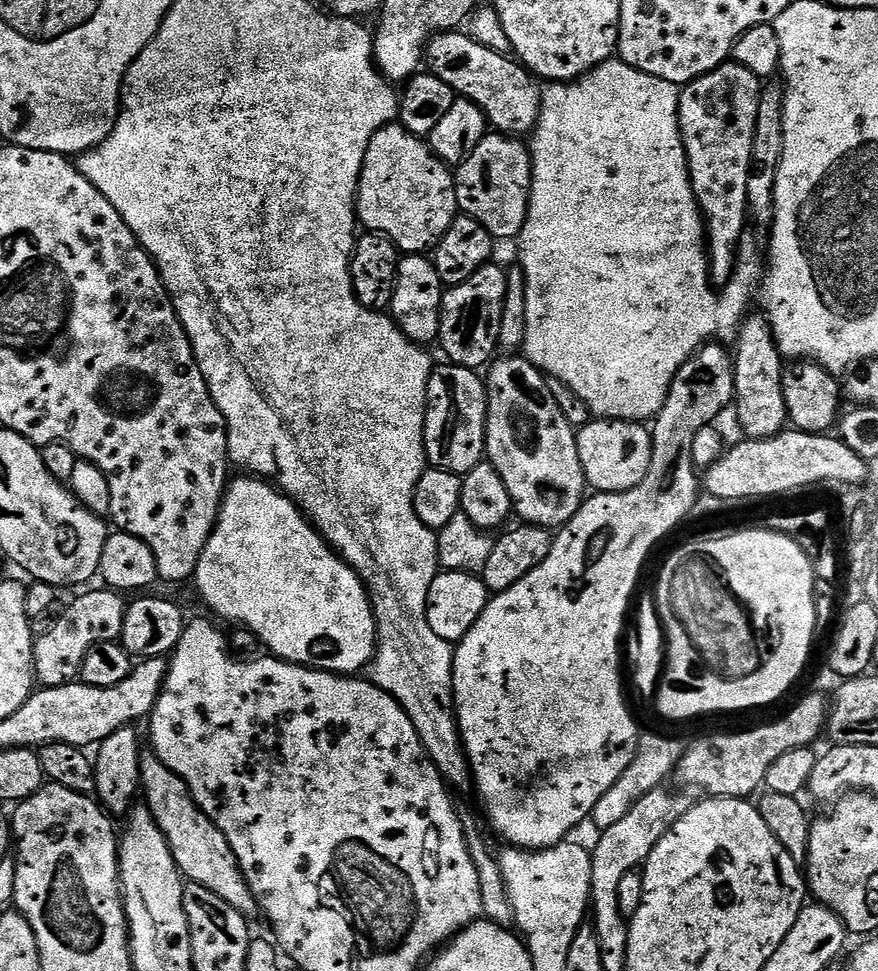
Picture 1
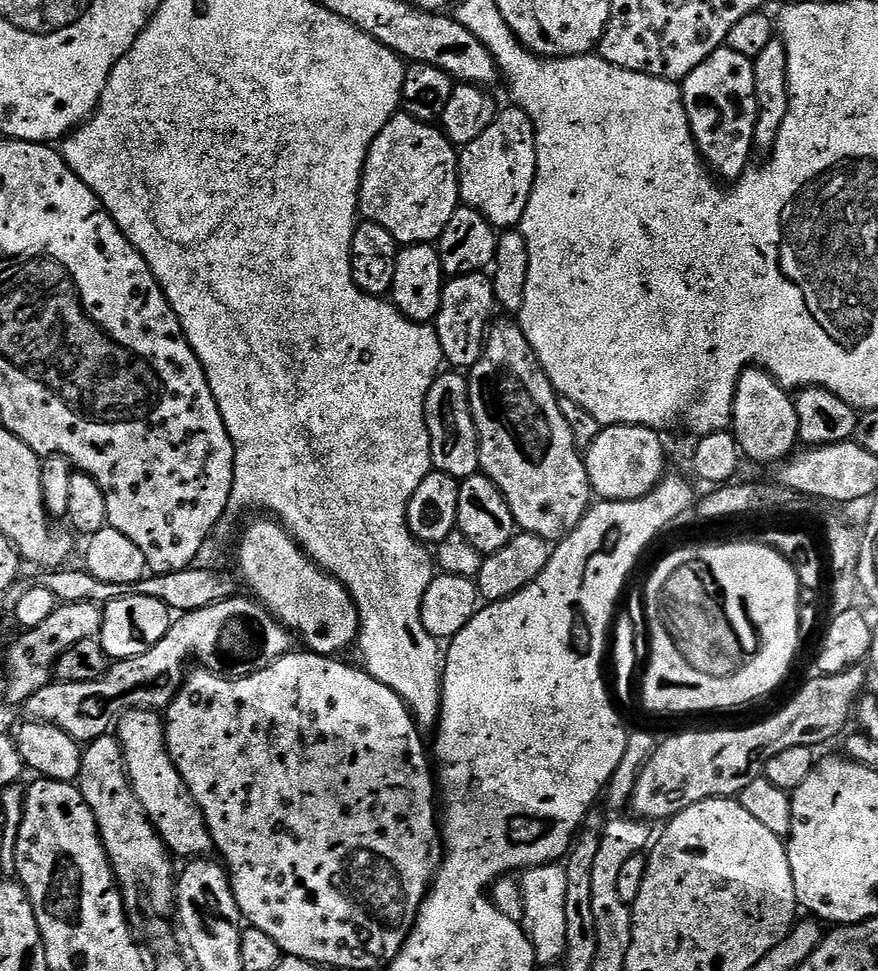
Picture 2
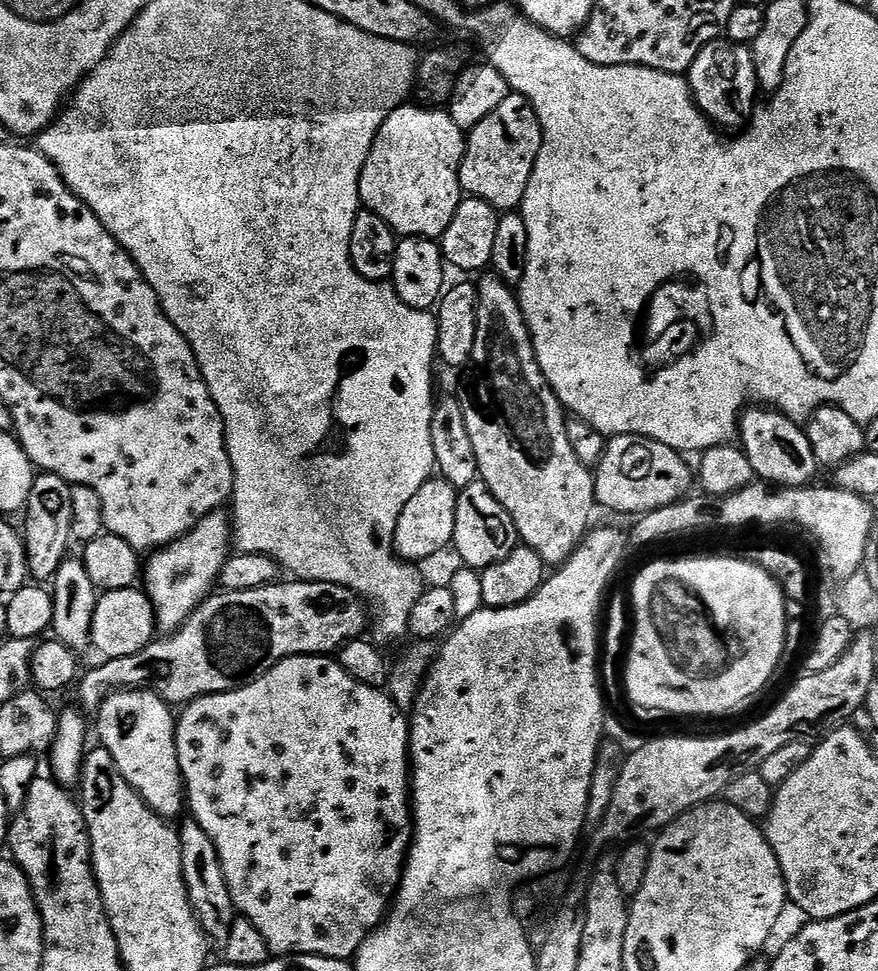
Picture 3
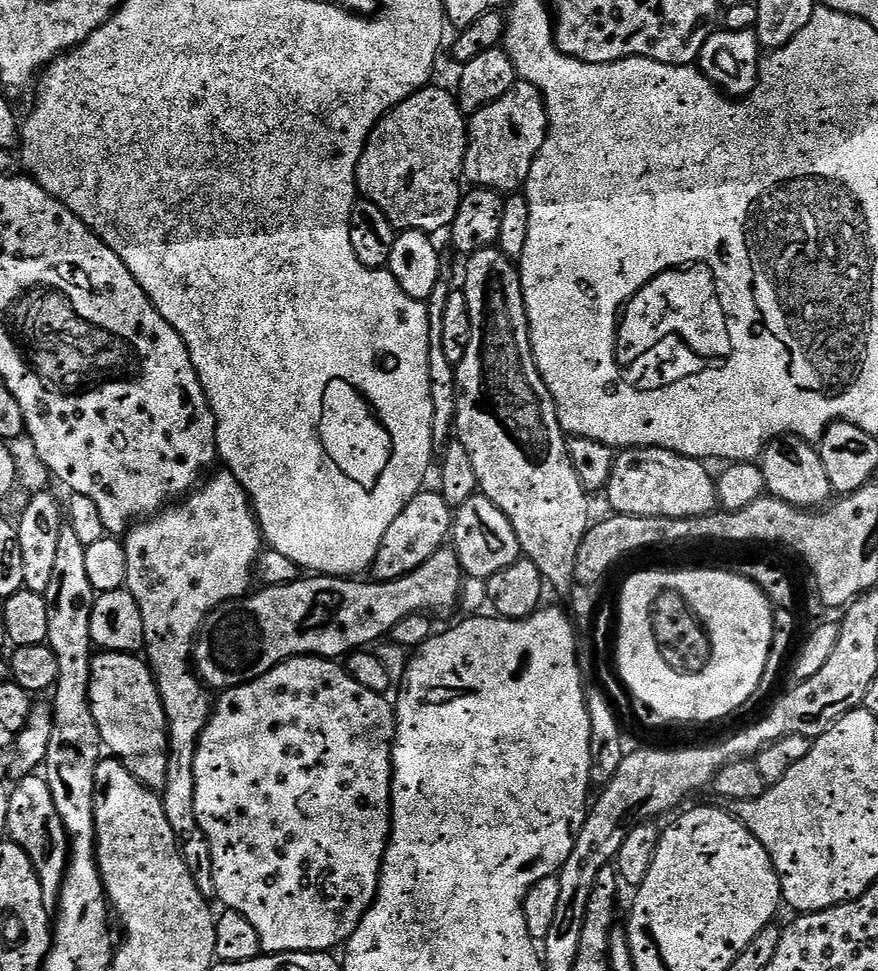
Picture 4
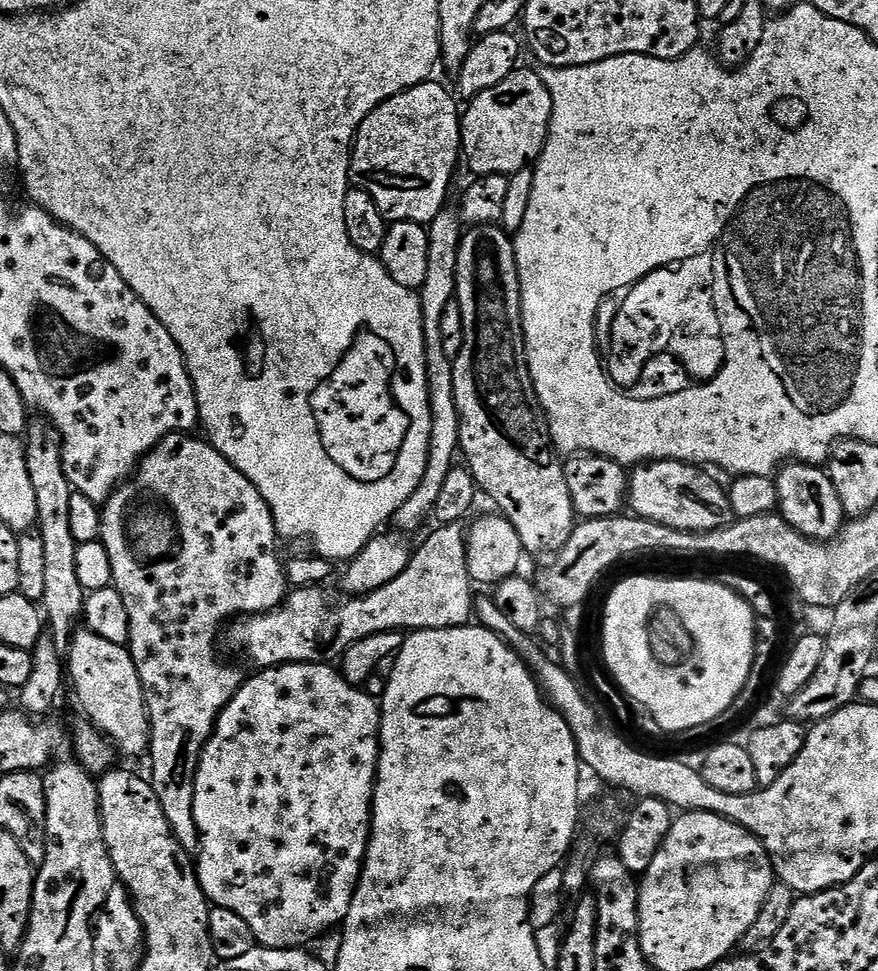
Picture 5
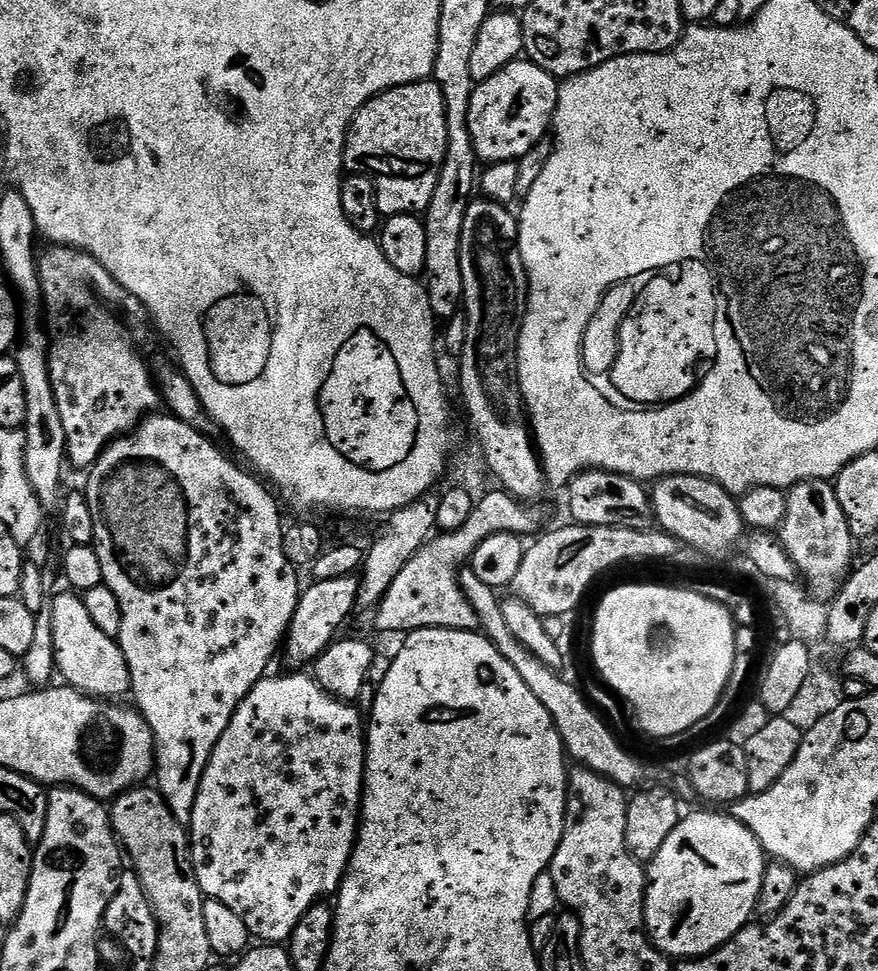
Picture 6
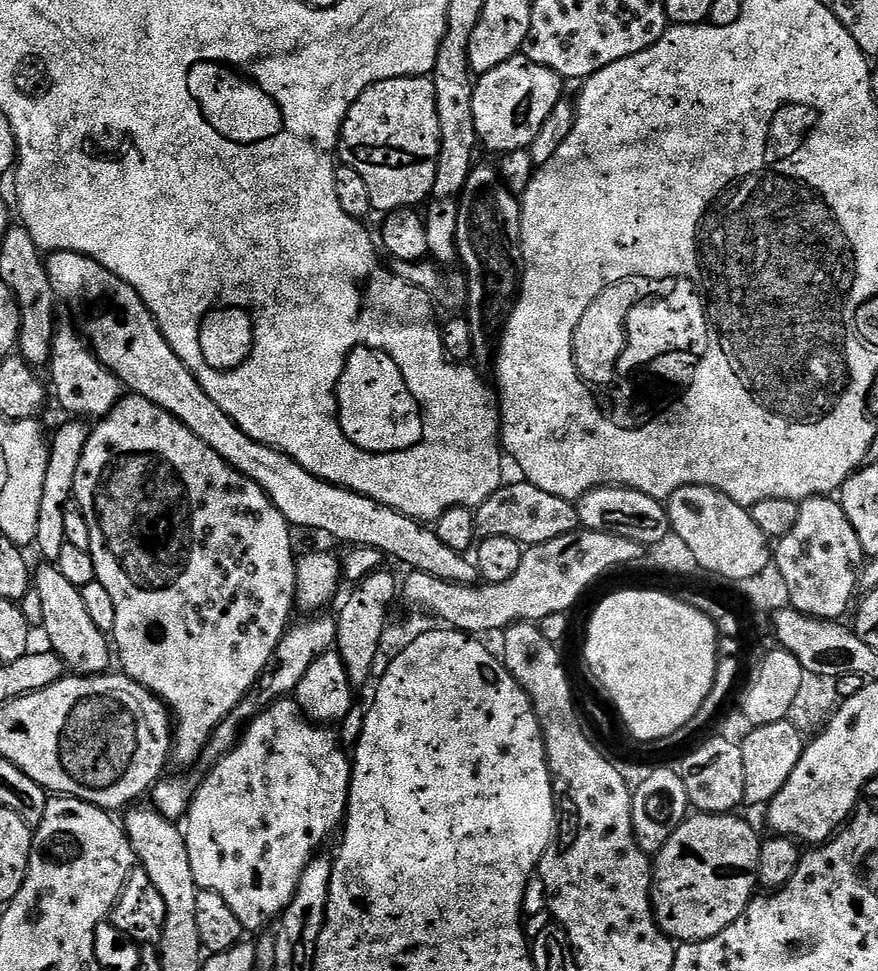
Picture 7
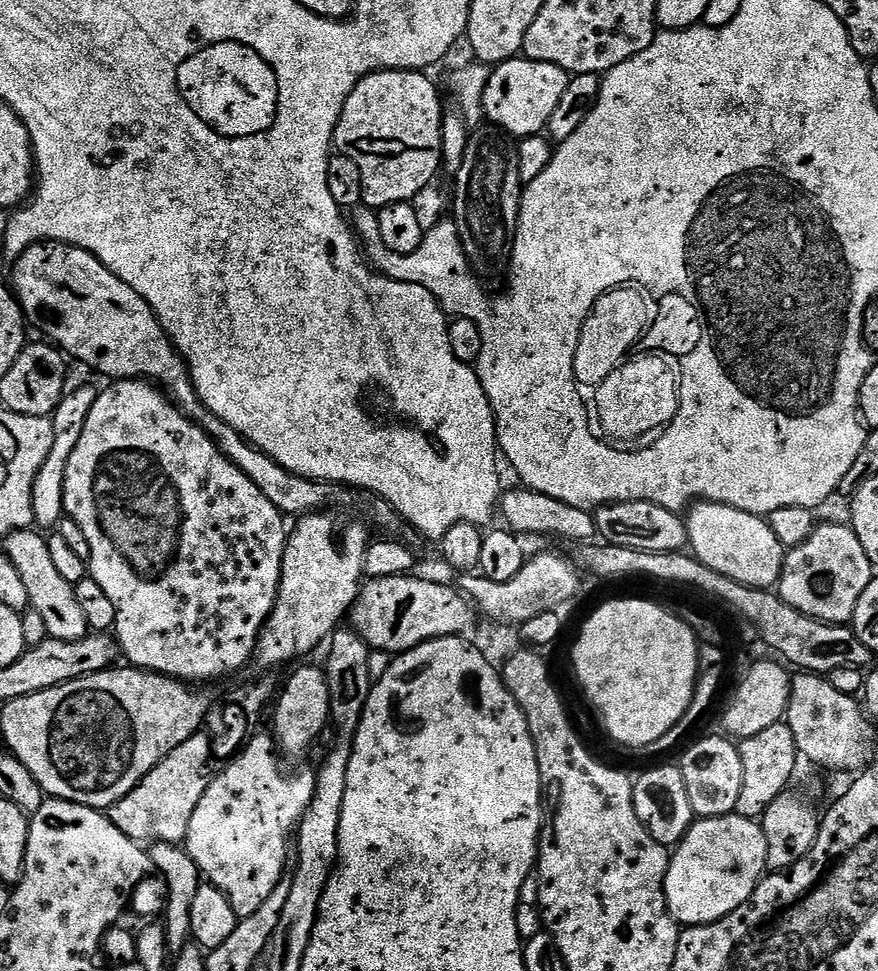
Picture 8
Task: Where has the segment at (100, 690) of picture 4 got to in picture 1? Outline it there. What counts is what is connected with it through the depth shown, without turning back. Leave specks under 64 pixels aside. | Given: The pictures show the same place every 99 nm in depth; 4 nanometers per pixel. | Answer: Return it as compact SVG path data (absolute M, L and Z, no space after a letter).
M144 754L140 757L140 786L143 803L150 810L158 830L162 830L181 877L188 884L206 886L210 894L218 894L226 906L232 906L245 918L257 915L256 899L242 874L234 850L230 850L230 842L226 842L226 834L222 834L222 830L218 830L218 826L214 826L214 822L194 802L183 778L174 774L174 770L165 766L156 755Z

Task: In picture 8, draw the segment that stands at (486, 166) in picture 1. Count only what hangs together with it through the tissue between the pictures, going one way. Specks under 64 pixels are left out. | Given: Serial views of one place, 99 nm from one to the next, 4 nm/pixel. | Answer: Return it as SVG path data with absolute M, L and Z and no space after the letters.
M517 58L497 64L491 69L488 78L483 115L488 115L489 125L503 130L509 137L539 136L547 129L550 114L554 114L569 79L569 72L550 62Z

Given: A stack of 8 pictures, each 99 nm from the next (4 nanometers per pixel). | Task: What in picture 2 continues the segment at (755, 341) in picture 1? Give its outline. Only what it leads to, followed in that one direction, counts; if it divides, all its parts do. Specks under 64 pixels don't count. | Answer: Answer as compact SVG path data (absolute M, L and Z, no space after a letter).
M755 366L746 368L738 378L730 428L741 453L756 464L779 465L789 459L800 444L795 399L789 389L782 388L777 380L773 380L770 373Z

